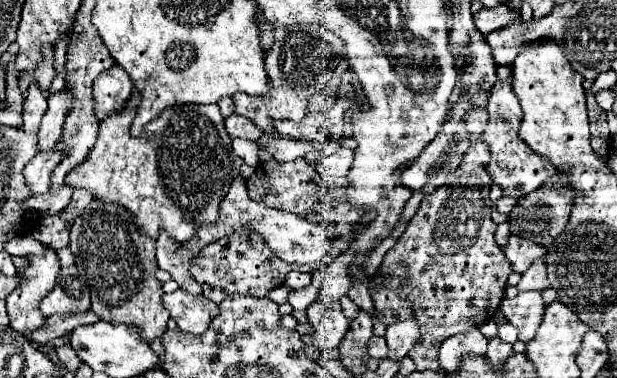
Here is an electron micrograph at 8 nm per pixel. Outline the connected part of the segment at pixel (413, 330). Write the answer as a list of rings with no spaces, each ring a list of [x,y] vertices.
[[[399,321],[387,327],[385,333],[387,345],[389,345],[389,357],[399,359],[409,353],[409,349],[417,343],[419,339],[419,323],[417,321]]]

